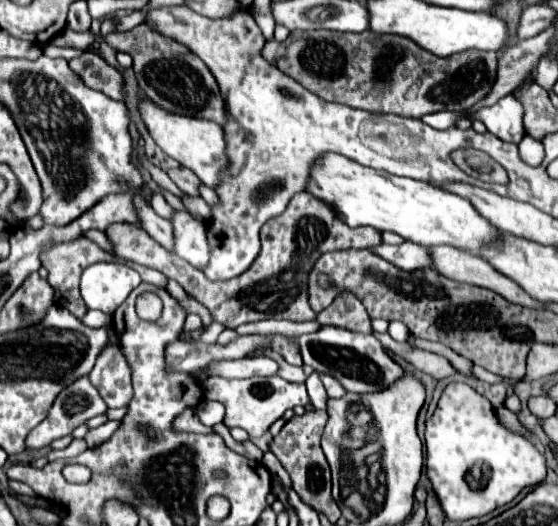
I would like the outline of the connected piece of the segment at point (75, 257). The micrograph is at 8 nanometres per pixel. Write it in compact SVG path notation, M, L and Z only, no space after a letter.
M82 238L82 240L74 240L74 244L62 244L58 248L52 248L50 252L46 252L46 256L42 256L42 266L48 270L48 282L50 286L54 288L54 302L56 304L62 304L62 308L70 310L76 318L82 318L84 316L84 300L82 296L78 294L78 280L80 280L80 274L86 266L94 264L94 262L104 262L104 260L114 260L114 262L124 262L120 260L118 256L110 256L106 254L102 248L98 248L98 244L94 244L92 240L88 238Z

